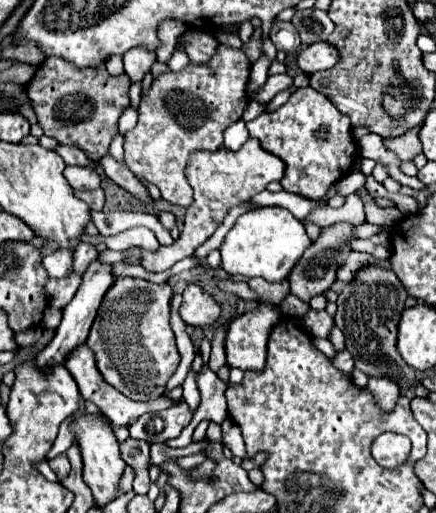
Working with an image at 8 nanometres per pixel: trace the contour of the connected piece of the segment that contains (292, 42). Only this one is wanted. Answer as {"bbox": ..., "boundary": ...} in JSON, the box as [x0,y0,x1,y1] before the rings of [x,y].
{"bbox":[270,20,300,54],"boundary":[[[274,20],[270,38],[278,50],[284,50],[288,54],[296,52],[300,46],[300,38],[296,36],[296,28],[290,22],[276,22]]]}

